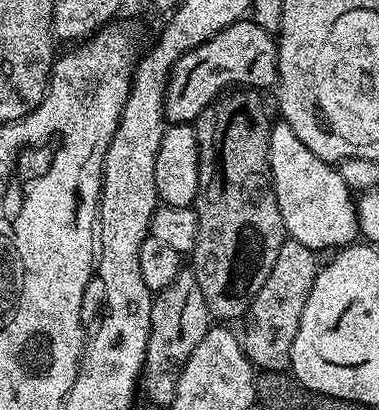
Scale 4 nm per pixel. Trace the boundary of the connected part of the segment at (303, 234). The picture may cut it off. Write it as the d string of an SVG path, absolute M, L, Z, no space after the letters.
M279 120L272 125L269 164L271 186L277 196L277 208L281 212L287 238L305 244L305 248L310 250L322 252L352 245L360 237L356 199L351 187L341 180L338 169L332 163L313 156L313 152L297 140L297 132L293 132L285 121Z

